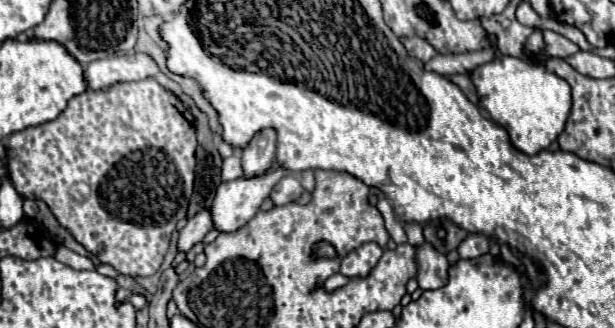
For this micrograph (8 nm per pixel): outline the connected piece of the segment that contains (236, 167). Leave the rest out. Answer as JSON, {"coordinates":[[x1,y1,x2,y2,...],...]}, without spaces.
{"coordinates":[[235,152,233,156,229,156,229,158,225,158,225,160,223,160,221,178,223,178,223,180,235,180,235,178,241,178,241,176,243,176,241,158,239,158,239,154]]}

